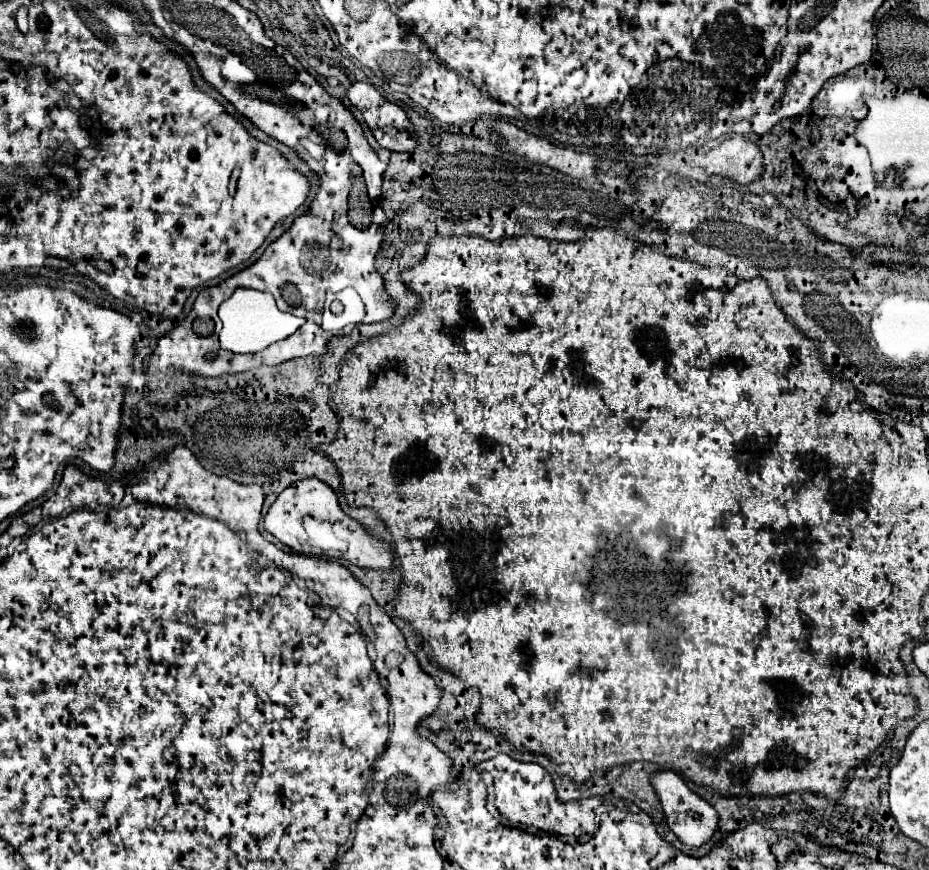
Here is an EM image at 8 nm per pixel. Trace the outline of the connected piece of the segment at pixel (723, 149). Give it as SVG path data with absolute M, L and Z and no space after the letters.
M737 136L721 142L707 154L707 168L739 184L749 184L761 176L763 156L753 142Z

